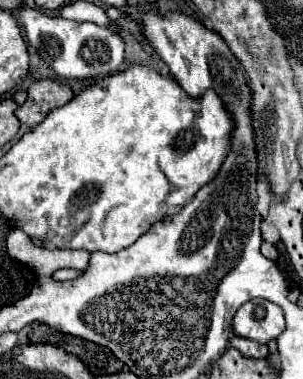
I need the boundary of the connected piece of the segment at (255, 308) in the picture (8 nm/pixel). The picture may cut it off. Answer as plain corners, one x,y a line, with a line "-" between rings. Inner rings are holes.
263,299
247,301
233,317
233,333
259,343
277,339
283,329
285,319
281,307

